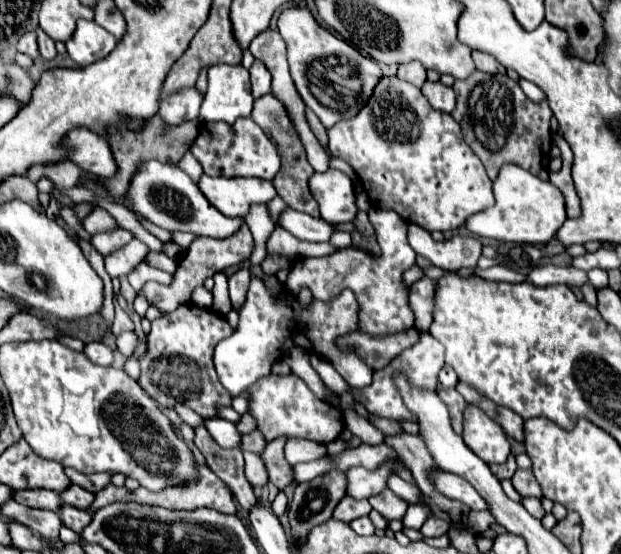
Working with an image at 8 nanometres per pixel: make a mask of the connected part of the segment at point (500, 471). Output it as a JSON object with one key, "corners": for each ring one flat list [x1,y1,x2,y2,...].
{"corners":[[512,454,508,456,508,462,506,462,506,464,502,464,502,466,492,464,492,466,490,466,492,474,494,474,498,480,510,480,510,478,514,476,516,468,518,468,518,466,516,466,516,460,514,460,514,456,512,456]]}

